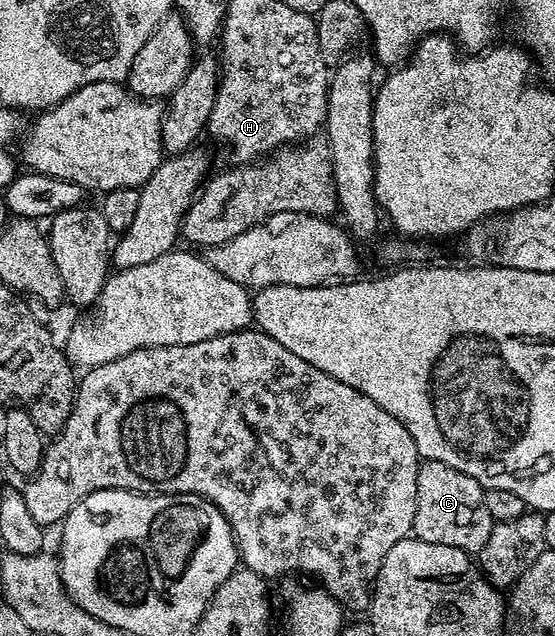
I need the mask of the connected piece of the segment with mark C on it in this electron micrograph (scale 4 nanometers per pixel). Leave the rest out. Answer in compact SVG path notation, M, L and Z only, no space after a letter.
M422 461L415 480L415 520L412 537L427 544L447 544L466 552L479 552L491 536L495 520L485 507L486 489L451 464Z

